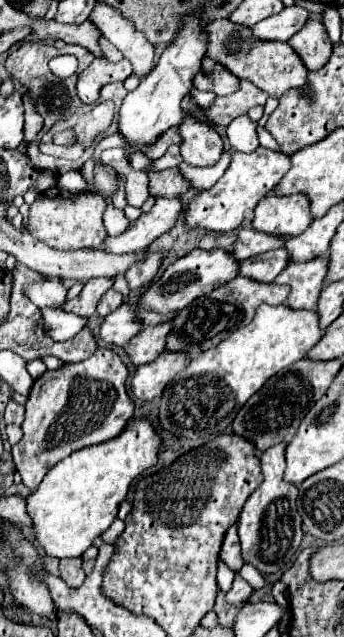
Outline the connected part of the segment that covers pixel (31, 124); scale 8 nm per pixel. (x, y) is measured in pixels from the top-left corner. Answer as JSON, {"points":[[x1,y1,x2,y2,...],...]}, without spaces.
{"points":[[27,94,23,96,23,100,25,100,25,144,29,146,37,138,39,130,43,128,43,118,37,114,37,110,33,108,31,98,27,98]]}

